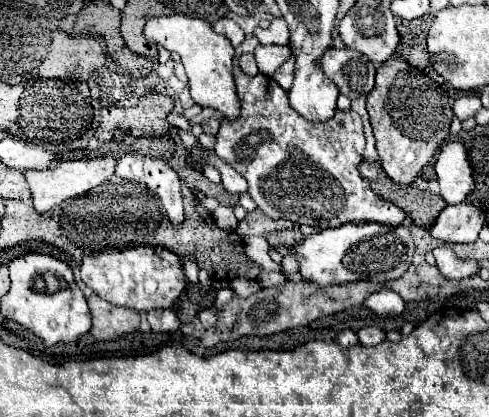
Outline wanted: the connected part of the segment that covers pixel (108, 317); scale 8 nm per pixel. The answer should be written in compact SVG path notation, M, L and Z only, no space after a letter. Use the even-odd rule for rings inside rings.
M96 294L88 298L88 308L92 312L90 334L96 340L116 340L122 334L130 334L138 330L140 318L136 310L112 306Z

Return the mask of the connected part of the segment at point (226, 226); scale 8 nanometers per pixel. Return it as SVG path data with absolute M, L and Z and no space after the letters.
M218 206L212 216L214 216L216 226L218 226L220 230L230 230L230 232L236 230L236 218L234 218L234 214L232 214L232 208L228 208L228 206Z

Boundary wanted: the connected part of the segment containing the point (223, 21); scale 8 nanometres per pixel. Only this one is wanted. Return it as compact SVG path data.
M220 18L220 20L216 20L214 30L216 30L218 34L224 34L224 36L232 42L232 46L242 44L244 38L246 38L246 36L244 36L244 30L242 30L232 18Z

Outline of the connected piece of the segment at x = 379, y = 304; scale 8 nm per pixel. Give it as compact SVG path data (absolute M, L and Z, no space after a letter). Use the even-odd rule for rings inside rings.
M380 290L376 294L370 294L366 298L366 306L376 312L378 316L386 316L386 318L392 318L392 316L400 316L402 310L404 310L404 300L392 292L392 290Z

